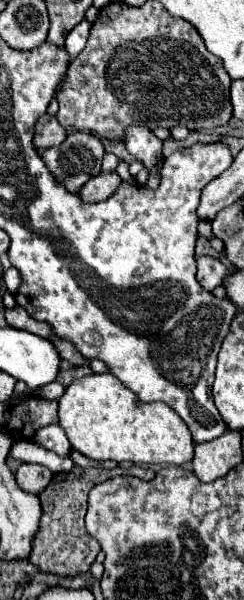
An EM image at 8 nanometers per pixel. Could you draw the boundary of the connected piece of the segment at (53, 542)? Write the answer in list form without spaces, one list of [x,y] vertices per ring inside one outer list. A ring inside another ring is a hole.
[[[74,466],[68,474],[56,474],[44,494],[40,494],[40,502],[44,508],[44,530],[36,532],[29,560],[44,572],[56,572],[64,576],[74,576],[88,572],[92,562],[100,552],[100,544],[86,532],[84,514],[88,492],[108,478],[114,476],[114,470],[104,468],[78,468]]]

